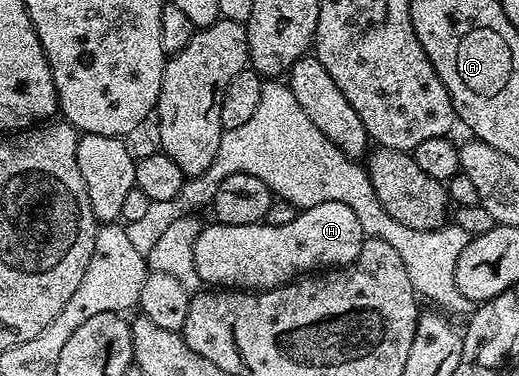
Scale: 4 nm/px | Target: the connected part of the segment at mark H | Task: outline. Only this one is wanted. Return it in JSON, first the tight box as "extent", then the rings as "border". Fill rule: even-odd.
{"extent":[195,202,366,290],"border":[[[319,202],[319,206],[298,211],[297,217],[283,226],[271,226],[264,222],[247,226],[206,223],[195,242],[195,270],[199,274],[201,284],[205,286],[220,286],[225,290],[277,288],[280,284],[290,283],[318,270],[344,268],[345,265],[355,262],[366,239],[363,226],[359,226],[359,218],[355,218],[351,206],[343,202]]]}

